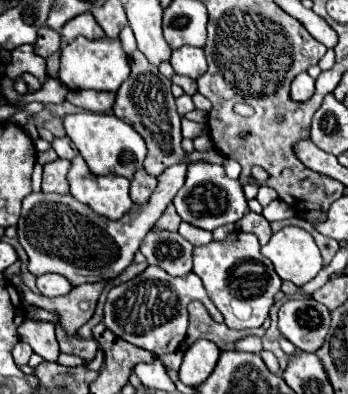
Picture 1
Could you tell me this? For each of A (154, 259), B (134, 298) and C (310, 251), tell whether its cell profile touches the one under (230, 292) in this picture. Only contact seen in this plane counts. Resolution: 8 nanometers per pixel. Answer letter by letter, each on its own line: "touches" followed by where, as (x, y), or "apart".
A: touches (192, 258)
B: touches (208, 295)
C: touches (271, 263)

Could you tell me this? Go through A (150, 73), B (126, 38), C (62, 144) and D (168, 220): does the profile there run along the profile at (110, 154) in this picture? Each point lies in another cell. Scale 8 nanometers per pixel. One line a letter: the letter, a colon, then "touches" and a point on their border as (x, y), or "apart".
A: touches (136, 132)
B: apart
C: touches (73, 143)
D: apart

